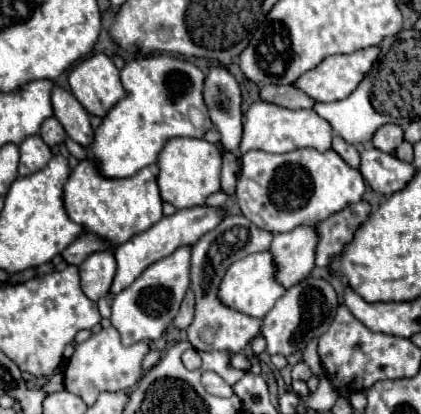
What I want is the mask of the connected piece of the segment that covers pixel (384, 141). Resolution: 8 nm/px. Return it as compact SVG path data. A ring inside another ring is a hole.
M399 125L381 127L373 137L373 145L385 153L393 153L399 143L403 143L403 129Z

